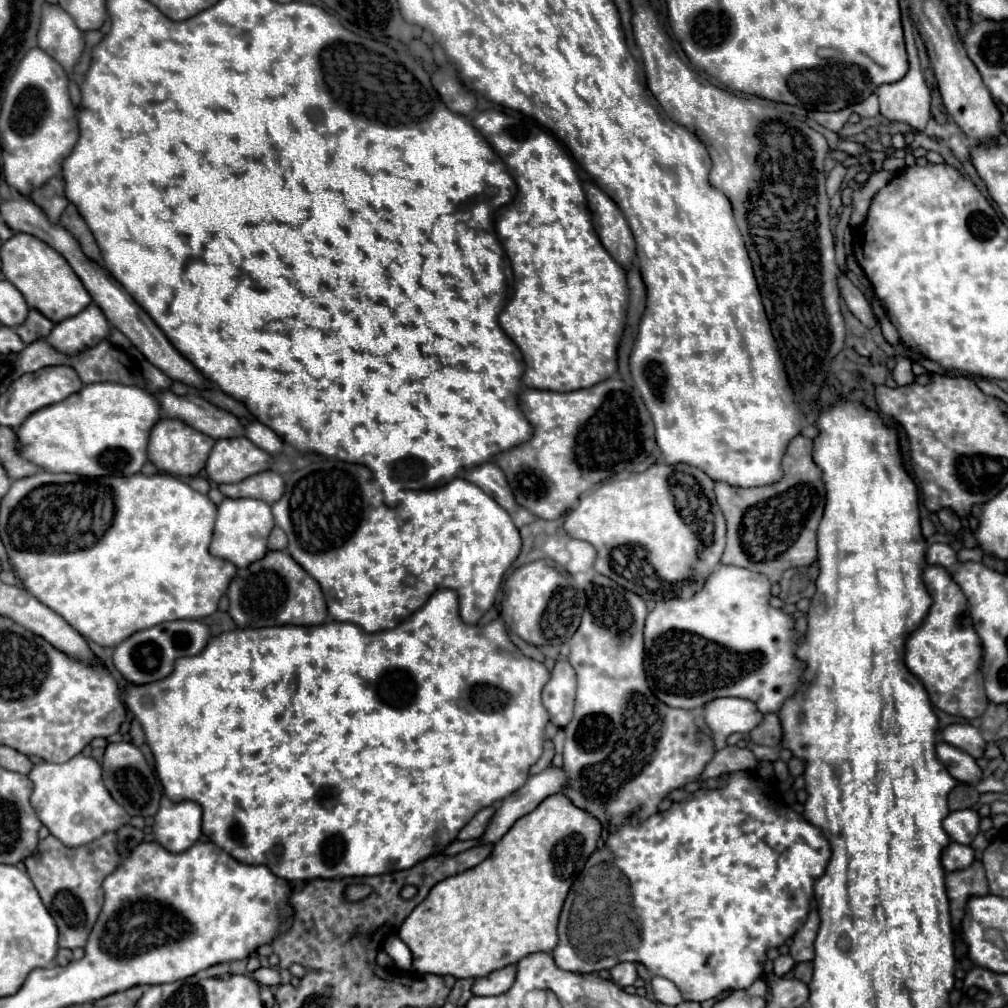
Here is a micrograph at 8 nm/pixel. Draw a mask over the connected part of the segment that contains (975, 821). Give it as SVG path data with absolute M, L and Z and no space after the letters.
M970 808L950 812L948 818L944 820L944 830L954 842L970 844L980 830L980 816L976 810Z

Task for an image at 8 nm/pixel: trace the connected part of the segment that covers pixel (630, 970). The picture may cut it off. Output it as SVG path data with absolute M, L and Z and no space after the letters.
M622 962L622 964L614 966L614 968L610 970L610 974L612 974L612 980L614 980L618 986L622 986L622 988L634 984L634 980L638 978L636 966L634 966L632 962Z

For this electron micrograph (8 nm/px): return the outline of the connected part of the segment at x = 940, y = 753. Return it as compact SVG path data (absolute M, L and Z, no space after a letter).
M938 742L936 744L936 756L958 782L966 782L966 784L980 782L982 770L968 752L960 750L956 746L950 746L946 742Z

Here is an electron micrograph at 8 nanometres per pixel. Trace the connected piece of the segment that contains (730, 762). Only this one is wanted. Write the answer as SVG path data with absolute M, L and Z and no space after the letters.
M724 746L714 752L714 758L704 768L704 778L718 778L722 774L732 774L738 770L754 772L758 766L756 756L748 748Z

